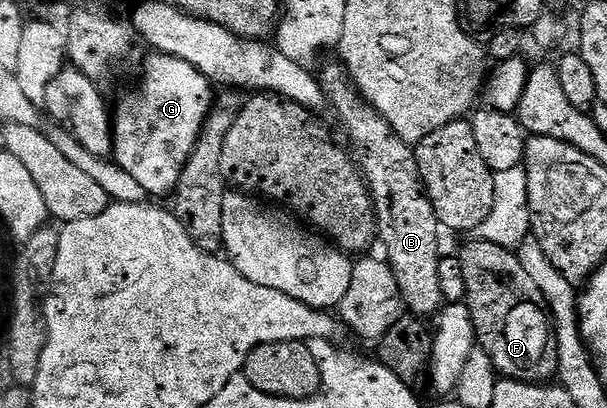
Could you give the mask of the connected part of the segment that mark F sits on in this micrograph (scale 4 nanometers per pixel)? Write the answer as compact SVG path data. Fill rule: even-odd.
M477 241L473 247L467 248L461 262L463 264L463 276L465 277L465 289L467 298L465 300L473 329L475 330L475 342L478 350L487 354L493 361L496 372L504 379L515 379L518 383L528 383L534 385L547 385L556 378L559 370L559 354L557 353L557 341L553 334L553 327L550 322L538 323L531 319L527 311L547 311L547 302L533 285L533 277L521 269L521 261L515 251L506 251L503 247Z

